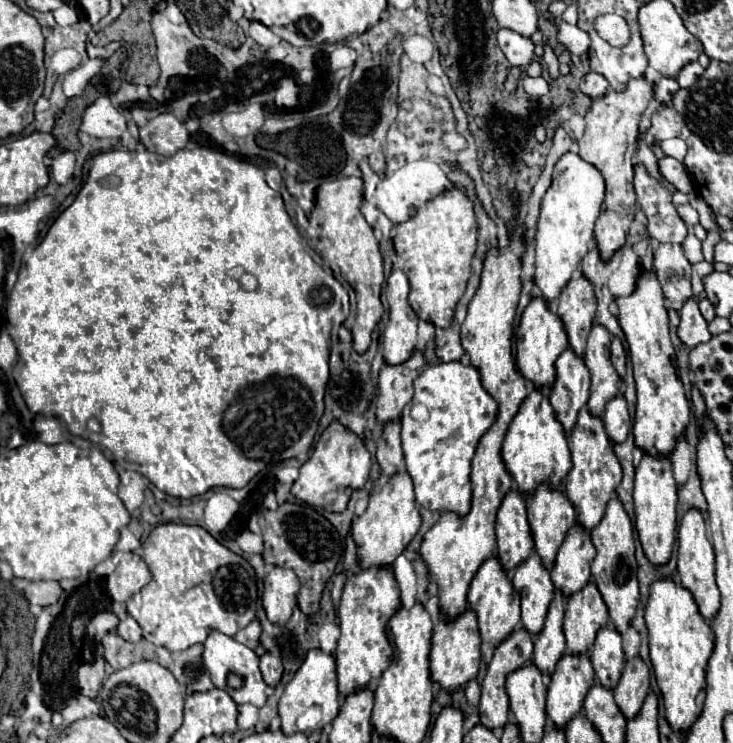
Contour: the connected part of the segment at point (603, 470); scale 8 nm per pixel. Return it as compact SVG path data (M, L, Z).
M582 409L578 415L578 423L570 435L570 453L572 453L572 471L566 477L564 493L578 513L576 519L578 525L586 531L592 531L604 517L606 505L622 481L622 469L612 451L612 443L604 431L602 419L592 417L588 409Z

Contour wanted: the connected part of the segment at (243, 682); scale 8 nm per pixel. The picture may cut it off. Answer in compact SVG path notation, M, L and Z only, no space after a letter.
M212 631L204 643L204 665L210 673L212 683L218 689L224 689L238 705L252 703L256 707L262 707L266 703L266 683L258 669L258 655L246 645L238 643L236 639L224 633Z

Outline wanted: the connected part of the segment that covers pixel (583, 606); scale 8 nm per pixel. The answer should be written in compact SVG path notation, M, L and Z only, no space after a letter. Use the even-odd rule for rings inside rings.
M594 583L574 593L566 603L564 635L572 655L584 655L592 649L596 633L608 625L608 607Z

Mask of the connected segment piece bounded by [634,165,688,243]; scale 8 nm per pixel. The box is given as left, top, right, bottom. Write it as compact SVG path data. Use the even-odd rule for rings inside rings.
M642 165L634 167L634 191L648 219L648 235L660 243L682 243L688 229L676 213L672 193L660 181L652 179Z

